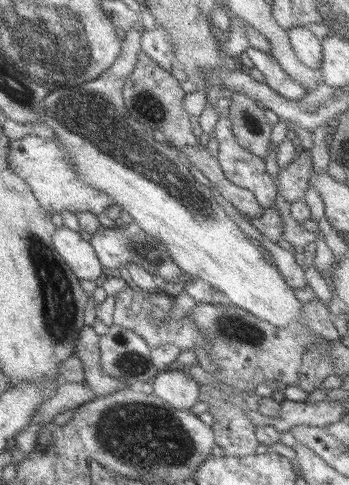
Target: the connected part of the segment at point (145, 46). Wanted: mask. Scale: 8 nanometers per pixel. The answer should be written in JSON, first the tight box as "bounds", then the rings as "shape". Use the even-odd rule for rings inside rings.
{"bounds":[140,26,176,73],"shape":[[[154,26],[150,31],[145,30],[141,33],[140,52],[165,72],[170,73],[171,68],[176,64],[173,57],[172,39],[163,28]]]}

